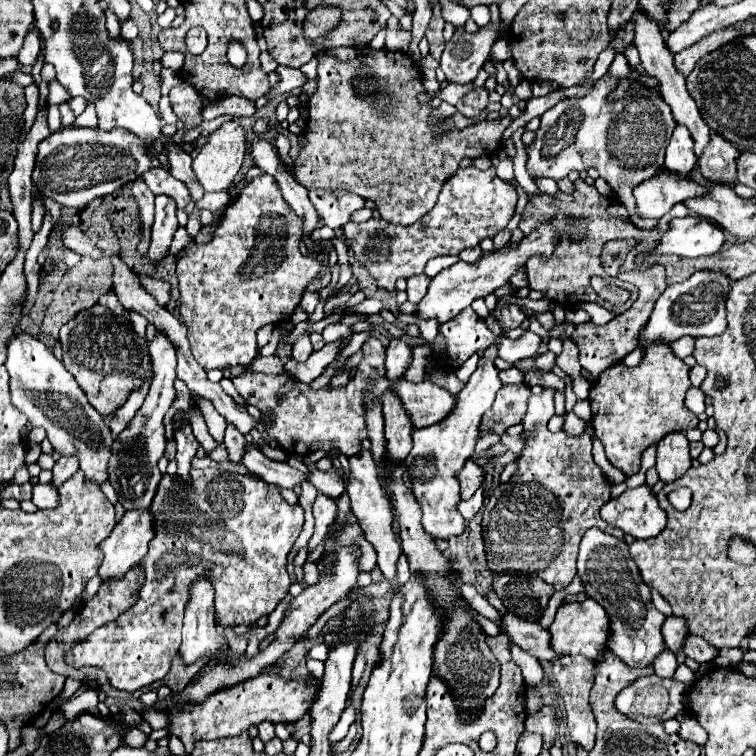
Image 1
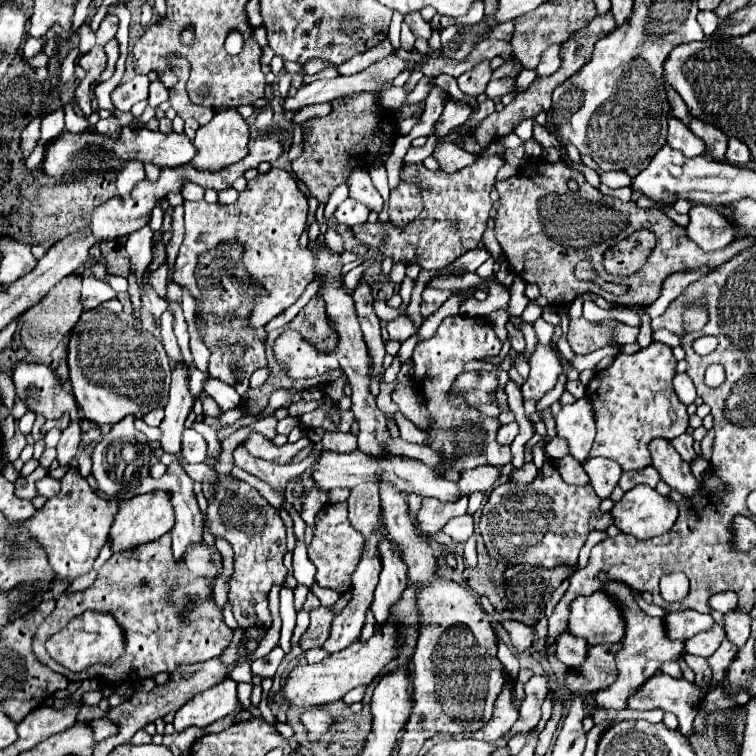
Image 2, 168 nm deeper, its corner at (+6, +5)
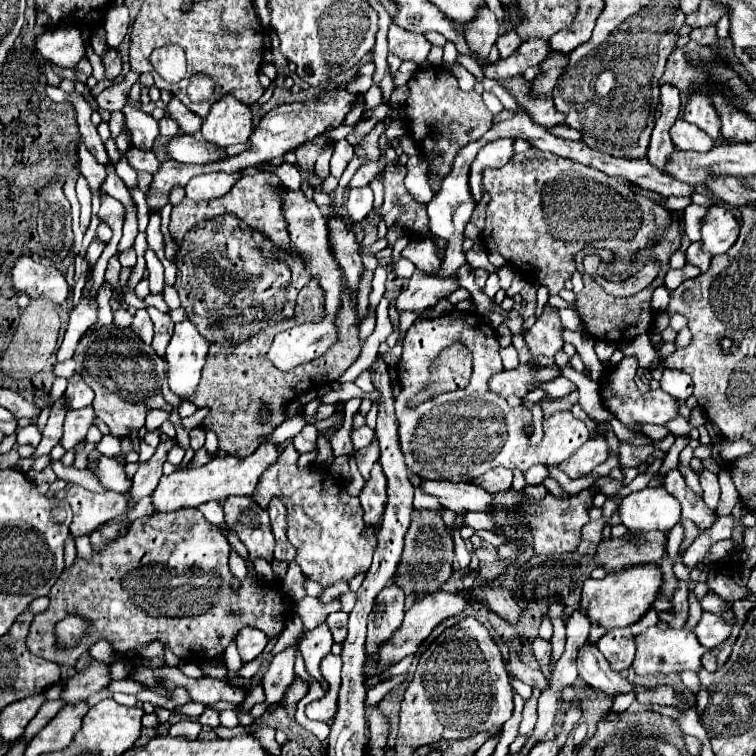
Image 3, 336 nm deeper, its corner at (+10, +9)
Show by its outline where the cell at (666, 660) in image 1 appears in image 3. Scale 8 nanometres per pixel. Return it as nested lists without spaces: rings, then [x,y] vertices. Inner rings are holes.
[[[681,672],[681,680],[683,680],[683,684],[685,684],[693,694],[699,692],[701,684],[699,684],[699,676],[697,676],[697,672]]]

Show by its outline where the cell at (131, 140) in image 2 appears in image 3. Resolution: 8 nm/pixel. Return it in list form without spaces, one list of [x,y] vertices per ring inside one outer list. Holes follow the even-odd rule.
[[[175,136],[169,140],[169,154],[181,164],[209,164],[225,158],[225,148],[211,142],[199,142],[193,136]]]

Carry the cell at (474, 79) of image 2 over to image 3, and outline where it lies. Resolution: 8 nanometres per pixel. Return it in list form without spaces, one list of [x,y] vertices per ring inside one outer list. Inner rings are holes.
[[[481,8],[477,16],[463,26],[465,26],[465,38],[469,42],[469,48],[485,60],[489,56],[491,46],[497,40],[499,24],[497,24],[495,14],[489,8]]]

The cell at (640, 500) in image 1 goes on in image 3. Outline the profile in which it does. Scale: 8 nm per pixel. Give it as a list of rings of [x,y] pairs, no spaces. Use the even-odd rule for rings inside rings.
[[[645,488],[623,498],[619,516],[631,532],[669,532],[681,518],[681,506],[665,488]]]

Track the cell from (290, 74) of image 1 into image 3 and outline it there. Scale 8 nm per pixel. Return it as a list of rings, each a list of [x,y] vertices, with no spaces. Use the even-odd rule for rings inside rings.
[[[391,24],[391,28],[389,28],[389,52],[391,54],[399,56],[401,60],[421,64],[427,60],[429,50],[431,50],[431,42],[425,36],[397,30],[397,26]]]

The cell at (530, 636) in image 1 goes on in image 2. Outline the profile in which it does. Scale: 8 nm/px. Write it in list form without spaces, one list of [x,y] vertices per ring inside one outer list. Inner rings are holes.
[[[559,634],[553,642],[553,654],[559,658],[567,668],[571,666],[581,666],[587,654],[587,642],[583,638],[575,638],[571,634]]]

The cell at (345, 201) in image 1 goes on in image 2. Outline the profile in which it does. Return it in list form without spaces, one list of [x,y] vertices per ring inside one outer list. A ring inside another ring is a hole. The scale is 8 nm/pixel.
[[[347,198],[345,202],[339,204],[339,208],[335,210],[335,220],[339,224],[345,224],[345,226],[355,226],[355,224],[363,224],[369,216],[369,208],[365,204],[361,204],[359,200],[353,200],[353,198]]]

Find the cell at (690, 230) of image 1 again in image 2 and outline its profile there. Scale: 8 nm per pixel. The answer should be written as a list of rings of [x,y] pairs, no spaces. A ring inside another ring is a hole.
[[[695,204],[689,210],[689,224],[685,226],[685,232],[705,252],[725,248],[735,240],[735,226],[713,206]]]

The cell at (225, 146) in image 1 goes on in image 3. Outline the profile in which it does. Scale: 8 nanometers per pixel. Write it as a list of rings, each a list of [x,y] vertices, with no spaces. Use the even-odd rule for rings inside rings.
[[[231,94],[219,98],[211,106],[201,126],[203,138],[223,148],[247,142],[251,132],[253,132],[251,108],[241,100],[233,98]]]

